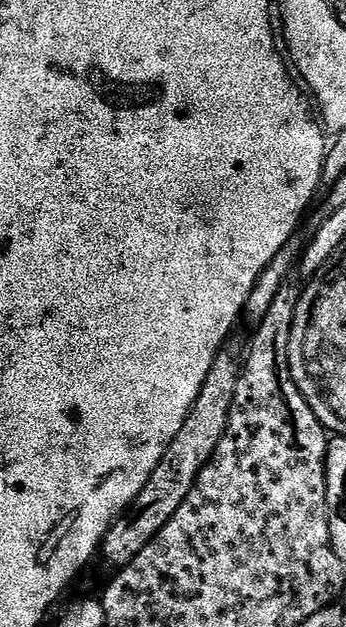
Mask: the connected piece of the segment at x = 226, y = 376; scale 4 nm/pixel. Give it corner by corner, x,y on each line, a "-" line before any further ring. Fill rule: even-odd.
220,353
213,361
201,385
201,393
189,409
185,417
185,425
181,425
181,433
173,437
157,469
153,469
145,489
141,489
135,502
112,523
111,528
105,533
101,544
101,559
103,555
104,561
112,563
115,569
122,569
131,563
137,557
137,553
145,549
147,542
169,522
173,513
177,513
181,501
189,497
197,477
203,472
203,466
213,457
221,437
225,437
240,370
240,360
235,360
227,353

